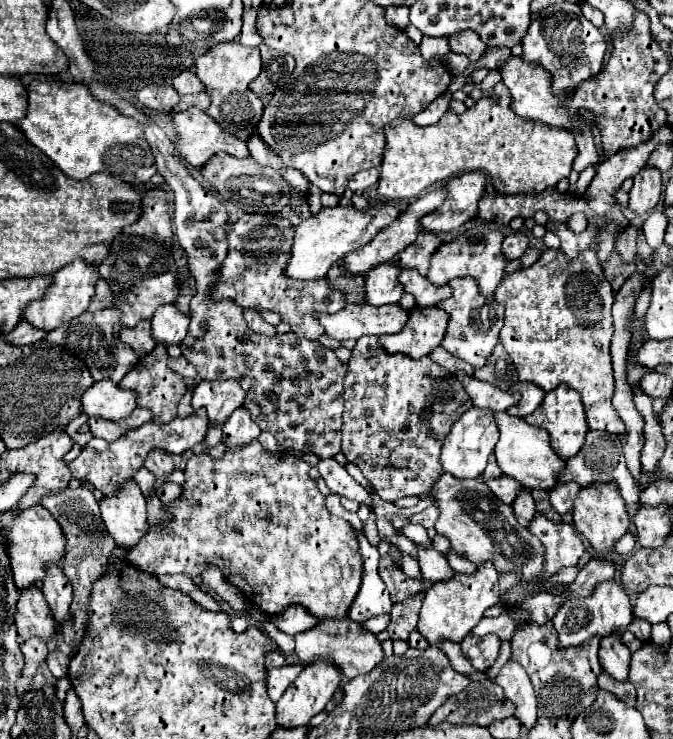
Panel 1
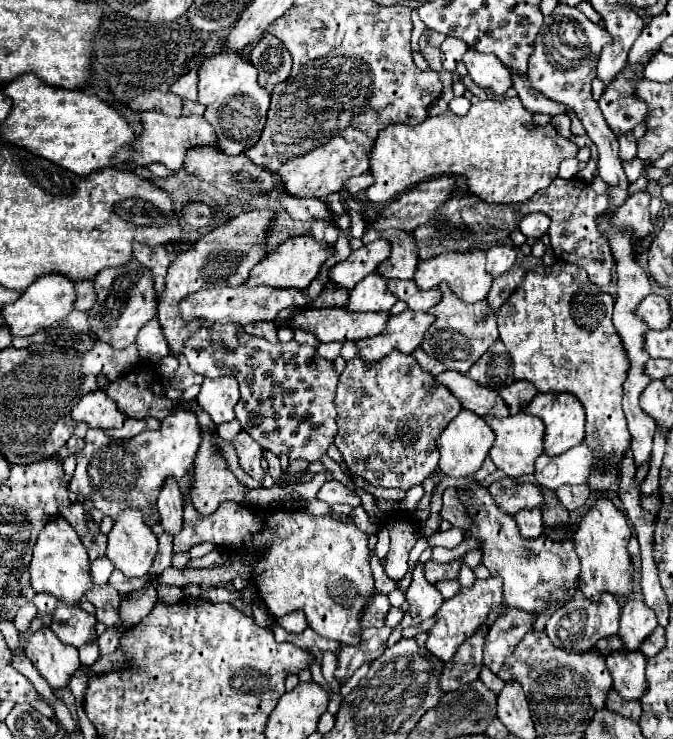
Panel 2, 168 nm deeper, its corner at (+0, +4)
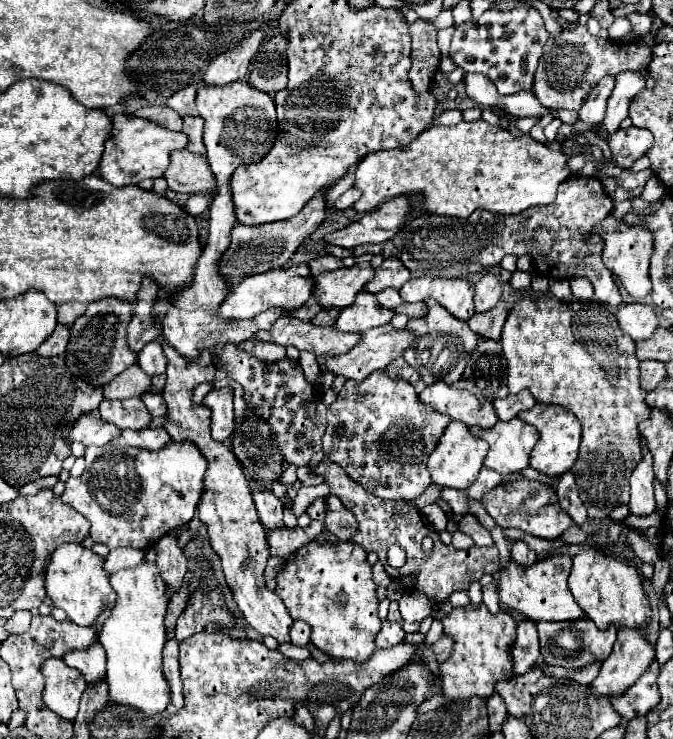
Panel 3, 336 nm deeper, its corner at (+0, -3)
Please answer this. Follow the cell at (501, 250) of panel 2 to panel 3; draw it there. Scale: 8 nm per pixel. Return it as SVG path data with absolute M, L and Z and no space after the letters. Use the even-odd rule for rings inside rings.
M486 271L478 281L476 281L476 295L474 295L474 303L476 303L476 311L488 311L492 309L502 297L502 279L500 275Z

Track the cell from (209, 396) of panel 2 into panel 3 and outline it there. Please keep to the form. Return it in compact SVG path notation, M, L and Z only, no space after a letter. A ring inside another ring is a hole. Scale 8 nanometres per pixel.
M230 387L212 389L204 397L204 405L212 411L212 437L226 441L234 431L234 391Z

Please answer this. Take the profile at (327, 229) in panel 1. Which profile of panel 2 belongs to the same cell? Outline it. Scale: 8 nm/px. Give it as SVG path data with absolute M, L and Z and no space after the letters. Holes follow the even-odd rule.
M300 236L284 242L276 250L268 252L268 256L258 262L246 280L246 286L274 286L274 288L298 288L304 290L320 272L320 266L324 260L334 252L332 246L326 246L324 242L316 242L312 236Z

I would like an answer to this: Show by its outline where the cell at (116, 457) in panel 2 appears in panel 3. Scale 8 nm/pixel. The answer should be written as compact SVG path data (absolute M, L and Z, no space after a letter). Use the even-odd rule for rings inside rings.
M168 441L160 451L146 451L146 449L140 449L140 447L106 447L106 445L92 445L86 449L86 469L80 477L70 477L66 481L66 491L62 493L62 499L64 503L72 505L76 511L80 511L88 521L90 521L90 537L98 543L106 543L110 549L116 549L116 547L132 547L132 549L148 549L156 543L156 539L160 539L160 535L166 535L170 529L182 529L188 525L188 521L194 517L196 513L196 505L198 505L198 499L200 499L200 491L204 489L202 485L202 479L204 479L204 471L206 471L206 459L204 455L198 451L196 445L192 445L192 441Z

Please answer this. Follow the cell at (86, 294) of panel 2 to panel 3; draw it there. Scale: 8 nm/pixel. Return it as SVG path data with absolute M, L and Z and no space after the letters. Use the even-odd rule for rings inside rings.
M72 301L72 303L62 303L58 305L58 323L64 323L64 325L72 325L80 315L84 315L86 311L86 303L78 303L78 301Z

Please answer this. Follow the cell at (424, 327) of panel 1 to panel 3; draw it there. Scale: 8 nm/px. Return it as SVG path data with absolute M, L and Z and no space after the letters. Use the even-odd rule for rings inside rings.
M384 325L384 327L376 327L372 331L364 331L360 343L350 349L344 355L334 355L334 357L318 357L320 369L332 371L336 375L344 375L346 379L356 379L356 381L364 381L370 373L386 369L394 359L402 357L404 351L412 345L414 341L414 333L408 329L394 329L392 325Z

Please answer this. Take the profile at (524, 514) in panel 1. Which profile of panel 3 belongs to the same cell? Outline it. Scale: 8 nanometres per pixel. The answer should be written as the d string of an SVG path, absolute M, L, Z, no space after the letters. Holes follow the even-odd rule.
M518 539L518 541L514 541L514 547L512 547L512 557L516 559L516 563L520 563L522 567L528 567L528 565L532 565L534 561L536 561L536 551L534 549L530 549L528 547L528 543L526 541L522 541L522 539Z

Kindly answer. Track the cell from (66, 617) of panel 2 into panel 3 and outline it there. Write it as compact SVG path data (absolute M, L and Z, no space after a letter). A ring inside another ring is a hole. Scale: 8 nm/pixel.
M100 641L92 643L92 647L88 649L68 651L62 659L68 667L76 667L86 677L88 683L98 681L106 673L106 653Z

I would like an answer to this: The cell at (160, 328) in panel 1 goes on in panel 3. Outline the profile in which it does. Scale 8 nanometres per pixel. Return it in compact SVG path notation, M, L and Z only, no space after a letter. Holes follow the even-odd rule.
M150 341L142 347L142 351L138 353L138 365L150 377L160 375L160 373L166 371L166 357L164 357L162 347L160 347L158 341Z

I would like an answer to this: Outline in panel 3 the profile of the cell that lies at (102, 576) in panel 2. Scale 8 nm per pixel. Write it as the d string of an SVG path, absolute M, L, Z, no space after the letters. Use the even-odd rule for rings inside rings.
M112 549L104 557L104 571L112 573L112 571L120 571L124 567L136 567L136 563L140 559L144 559L144 551L138 551L138 549Z

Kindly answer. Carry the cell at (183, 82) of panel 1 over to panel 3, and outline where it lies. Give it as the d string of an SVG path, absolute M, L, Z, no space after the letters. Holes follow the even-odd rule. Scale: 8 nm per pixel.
M190 85L190 87L180 89L178 93L174 93L174 95L166 101L166 105L168 105L170 109L174 109L176 113L180 113L182 117L184 117L184 115L198 115L196 105L194 105L194 97L196 97L196 87Z

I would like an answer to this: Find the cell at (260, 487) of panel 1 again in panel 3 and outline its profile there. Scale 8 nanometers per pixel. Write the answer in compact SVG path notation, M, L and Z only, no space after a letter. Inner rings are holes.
M310 541L302 549L294 553L294 559L286 563L286 567L276 575L276 595L284 601L292 619L302 619L312 627L310 641L332 659L352 659L364 663L374 651L376 631L380 631L378 617L378 597L376 585L372 581L372 565L366 561L366 551L356 543L316 543Z

